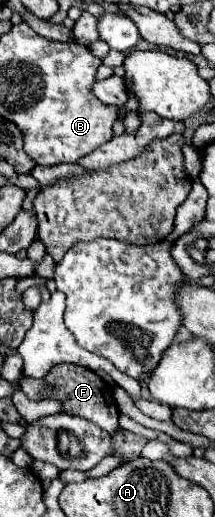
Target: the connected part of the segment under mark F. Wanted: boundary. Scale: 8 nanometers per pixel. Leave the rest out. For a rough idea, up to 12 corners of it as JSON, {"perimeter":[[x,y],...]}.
{"perimeter":[[55,365],[43,379],[21,381],[39,401],[43,383],[55,385],[65,413],[117,431],[111,387],[81,365]]}

